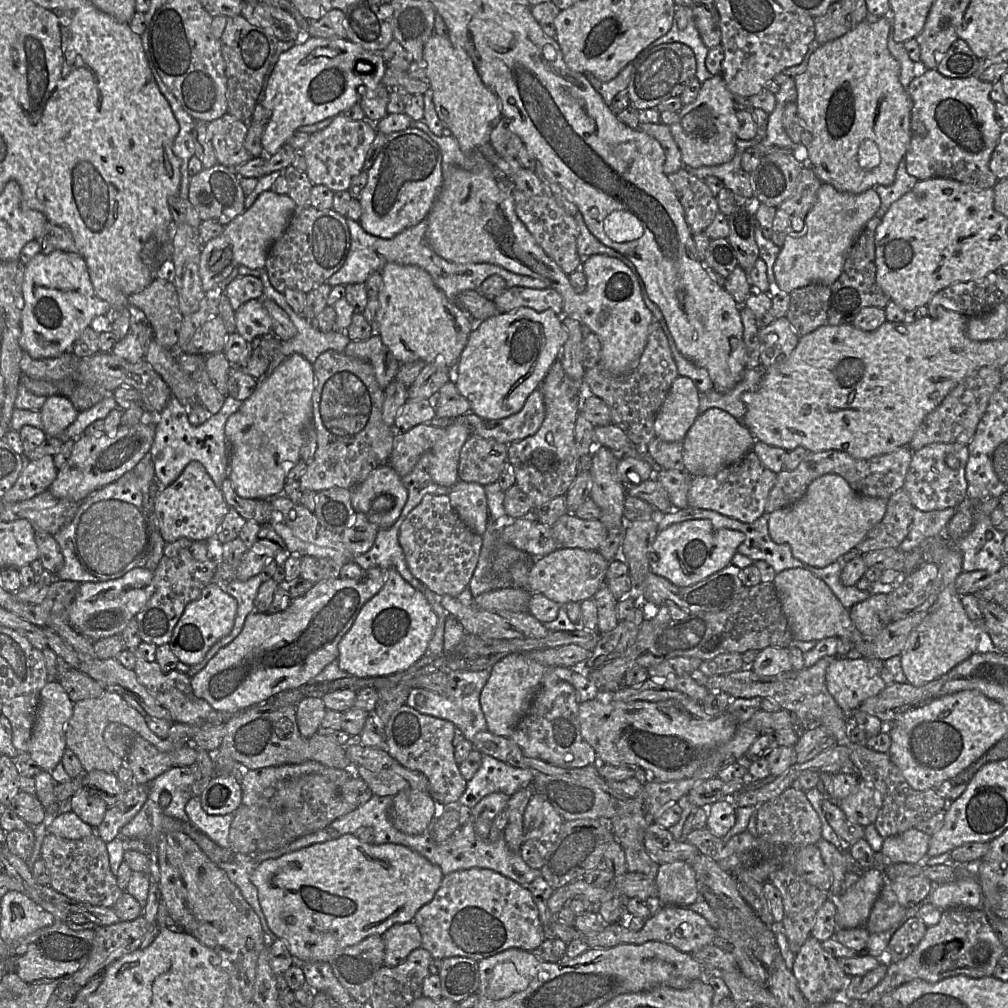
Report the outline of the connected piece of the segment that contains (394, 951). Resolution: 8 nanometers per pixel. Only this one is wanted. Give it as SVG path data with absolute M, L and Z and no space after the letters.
M414 920L395 924L383 935L385 943L384 965L396 966L422 945L421 932Z

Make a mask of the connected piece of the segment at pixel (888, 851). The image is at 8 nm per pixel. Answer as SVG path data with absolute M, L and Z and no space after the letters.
M911 828L884 838L880 853L889 863L919 863L926 858L931 836Z

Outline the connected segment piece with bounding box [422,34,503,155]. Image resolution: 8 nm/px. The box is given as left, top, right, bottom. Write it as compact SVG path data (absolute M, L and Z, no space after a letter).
M447 34L430 36L424 45L422 64L445 132L457 140L464 154L477 152L480 146L490 142L491 123L503 118L498 97L484 85L468 53L454 46Z

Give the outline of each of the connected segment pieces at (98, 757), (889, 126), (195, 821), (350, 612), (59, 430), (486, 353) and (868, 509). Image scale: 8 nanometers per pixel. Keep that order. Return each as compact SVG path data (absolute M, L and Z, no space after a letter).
M107 691L96 698L88 698L74 703L73 714L65 727L65 737L67 748L72 750L79 758L85 771L102 770L107 773L117 773L117 771L126 763L127 754L137 736L143 737L160 751L173 755L175 766L192 766L196 762L197 749L191 744L185 744L181 747L175 745L168 739L162 739L150 730L145 717L134 708L132 708L122 696L115 691Z
M890 16L865 19L843 36L818 46L811 54L806 70L795 77L797 90L798 116L802 121L803 133L801 144L797 145L793 155L797 160L803 160L814 171L822 183L832 185L839 192L860 194L878 185L890 186L896 178L896 171L900 161L906 155L911 141L911 110L912 100L908 89L904 88L899 80L900 63L893 57L888 49L888 38L892 21Z
M192 796L188 800L185 812L189 821L217 845L224 848L231 846L229 831L234 812L225 815L209 814L203 809L200 796Z
M373 567L356 579L322 580L305 595L292 599L282 612L252 611L240 634L191 678L194 694L206 700L215 711L237 713L264 703L278 692L310 683L338 658L342 637L364 604L382 589L386 572Z
M61 394L49 396L40 410L42 430L48 437L63 437L78 413L68 397Z
M520 307L507 313L498 313L473 325L473 330L460 358L453 370L453 378L458 392L470 403L472 413L483 420L506 418L519 412L528 396L540 387L558 353L568 339L568 333L561 317L553 310L537 312L528 307Z
M825 474L808 486L800 500L768 515L769 535L777 544L789 544L792 555L801 562L824 568L857 547L883 519L887 503L883 498L856 493L838 474Z

